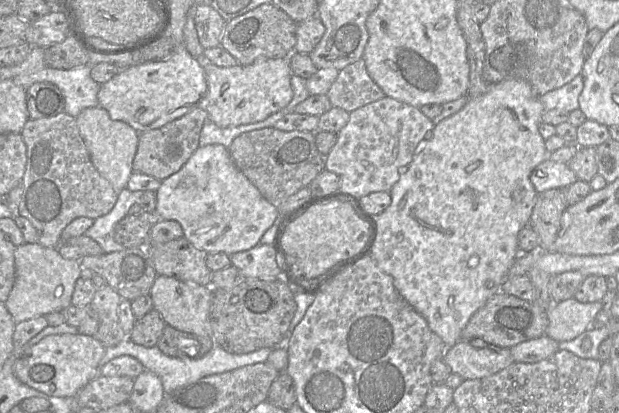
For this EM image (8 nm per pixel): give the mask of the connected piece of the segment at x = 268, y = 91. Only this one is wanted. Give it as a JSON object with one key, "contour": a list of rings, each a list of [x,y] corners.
{"contour":[[[205,56],[197,58],[206,73],[207,92],[200,103],[200,107],[208,113],[208,119],[221,128],[256,123],[263,121],[273,113],[286,107],[293,98],[291,86],[291,68],[288,58],[259,59],[249,65],[219,67],[212,64]]]}

